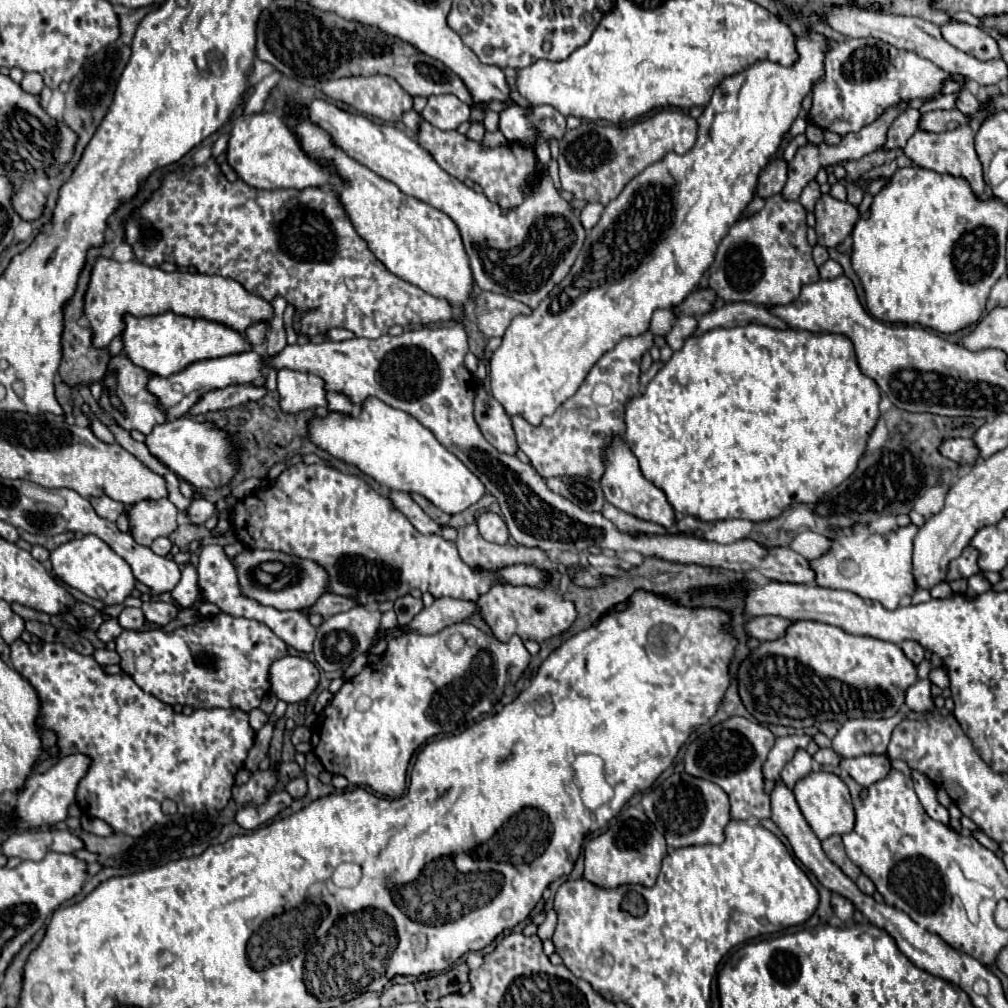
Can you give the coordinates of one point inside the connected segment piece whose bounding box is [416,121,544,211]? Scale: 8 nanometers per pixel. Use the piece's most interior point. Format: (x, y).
(500, 172)

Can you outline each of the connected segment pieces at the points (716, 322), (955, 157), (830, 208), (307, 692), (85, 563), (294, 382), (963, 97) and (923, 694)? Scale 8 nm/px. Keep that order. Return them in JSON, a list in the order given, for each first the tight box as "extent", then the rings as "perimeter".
[{"extent":[694,303,788,335],"perimeter":[[[726,303],[720,309],[714,309],[698,319],[698,329],[694,335],[702,335],[714,327],[736,327],[736,325],[766,325],[774,329],[788,329],[788,325],[776,317],[770,309],[752,303]]]},{"extent":[904,125,992,201],"perimeter":[[[960,125],[958,129],[952,131],[944,131],[944,133],[926,133],[926,131],[916,131],[906,147],[904,147],[904,155],[910,157],[918,167],[936,171],[936,173],[948,173],[954,177],[962,177],[970,183],[974,195],[980,201],[992,199],[992,195],[986,189],[986,183],[982,179],[982,163],[974,151],[974,131],[970,129],[970,125]]]},{"extent":[816,195,860,249],"perimeter":[[[822,195],[816,205],[816,235],[818,243],[826,249],[840,245],[854,229],[860,213],[854,205],[836,201],[830,195]]]},{"extent":[270,655,320,703],"perimeter":[[[288,655],[272,663],[270,683],[278,699],[286,703],[300,703],[316,691],[320,683],[320,671],[306,657]]]},{"extent":[50,535,136,605],"perimeter":[[[84,535],[82,539],[72,539],[58,545],[50,553],[50,573],[84,595],[104,601],[106,605],[124,603],[136,583],[130,565],[96,535]]]},{"extent":[278,369,326,413],"perimeter":[[[280,369],[278,395],[284,413],[300,413],[306,409],[326,407],[324,381],[312,373]]]},{"extent":[956,87,980,117],"perimeter":[[[966,87],[960,91],[960,97],[958,97],[958,101],[956,101],[956,107],[958,107],[958,111],[962,111],[966,117],[974,117],[974,115],[980,111],[978,99],[976,99]]]},{"extent":[906,679,934,713],"perimeter":[[[918,679],[914,685],[910,685],[906,691],[906,705],[912,711],[920,711],[920,713],[928,711],[934,705],[930,687],[932,687],[932,683],[928,679]]]}]

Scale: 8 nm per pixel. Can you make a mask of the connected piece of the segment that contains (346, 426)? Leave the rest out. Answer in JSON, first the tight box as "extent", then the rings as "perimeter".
{"extent":[310,397,486,515],"perimeter":[[[376,397],[364,401],[358,417],[328,413],[326,417],[312,419],[310,439],[330,455],[356,465],[382,487],[390,491],[420,493],[448,515],[462,513],[486,495],[482,481],[450,453],[430,429],[420,425],[412,415],[398,411]]]}

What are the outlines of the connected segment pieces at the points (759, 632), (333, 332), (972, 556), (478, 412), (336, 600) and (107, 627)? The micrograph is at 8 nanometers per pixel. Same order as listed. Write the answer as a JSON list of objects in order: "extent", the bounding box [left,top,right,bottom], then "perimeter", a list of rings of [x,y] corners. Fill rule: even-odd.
[{"extent":[744,617,790,641],"perimeter":[[[752,617],[746,621],[744,629],[746,629],[748,637],[766,641],[766,639],[782,637],[788,625],[790,625],[790,621],[782,619],[782,617]]]},{"extent":[324,327,354,341],"perimeter":[[[334,327],[334,329],[328,329],[324,331],[324,335],[332,341],[346,341],[346,339],[352,339],[354,333],[350,333],[350,329],[344,329],[344,327]]]},{"extent":[946,547,980,581],"perimeter":[[[966,547],[962,551],[962,555],[950,563],[950,571],[948,571],[946,581],[954,581],[960,577],[970,577],[970,575],[978,573],[980,569],[976,565],[976,559],[978,559],[978,551],[974,547]]]},{"extent":[474,387,516,455],"perimeter":[[[484,387],[476,389],[474,417],[488,443],[492,443],[498,451],[504,451],[510,455],[516,453],[512,421],[506,415],[506,411],[502,409],[502,405],[490,393],[484,391]]]},{"extent":[304,593,358,619],"perimeter":[[[324,593],[314,607],[306,609],[304,613],[320,613],[324,619],[332,617],[336,613],[342,613],[346,609],[352,609],[354,605],[358,605],[354,599],[350,597],[342,597],[342,595],[334,595],[334,593]]]},{"extent":[96,619,122,643],"perimeter":[[[110,619],[110,621],[104,621],[104,623],[100,625],[100,629],[96,631],[96,637],[98,637],[100,641],[108,643],[108,641],[114,641],[120,633],[122,633],[122,627],[118,625],[118,621],[116,621],[116,619]]]}]

